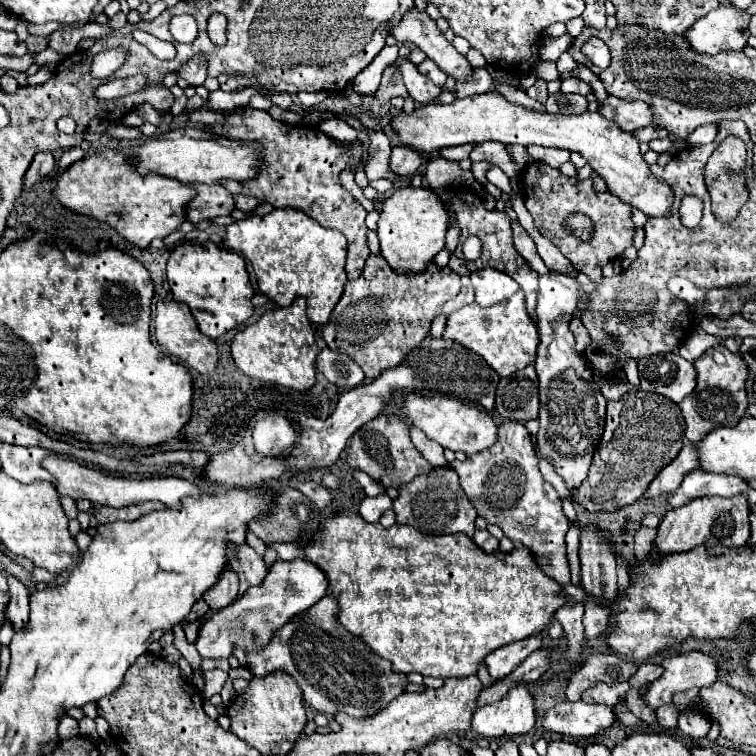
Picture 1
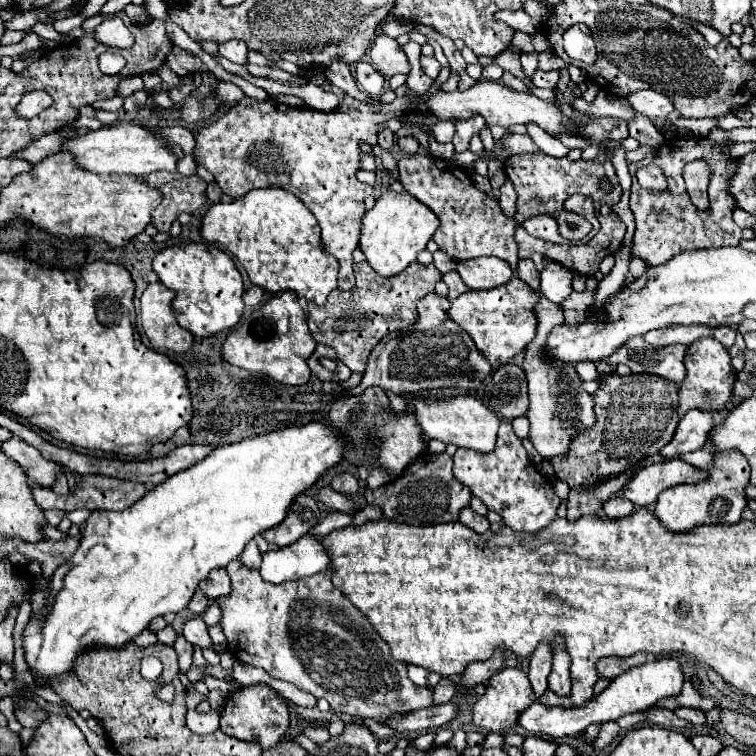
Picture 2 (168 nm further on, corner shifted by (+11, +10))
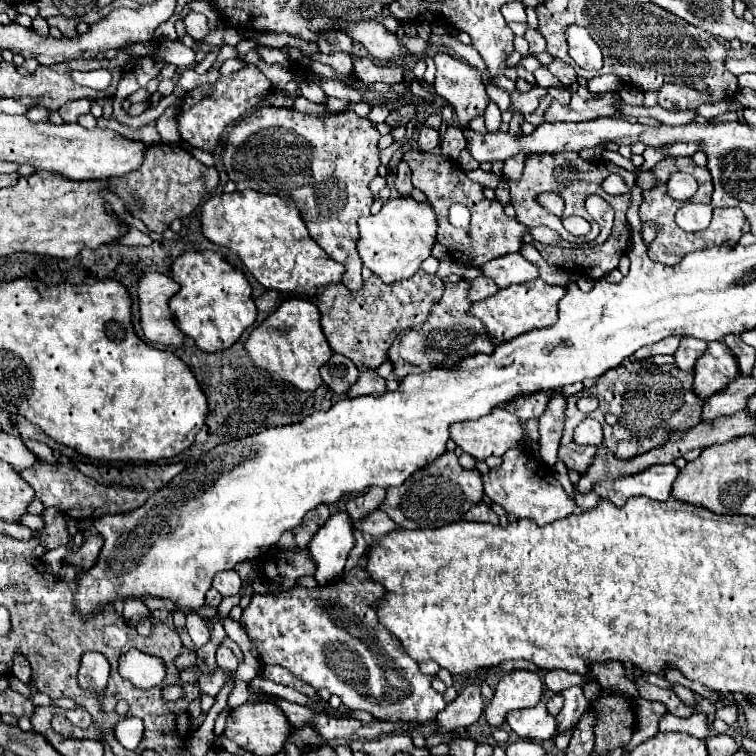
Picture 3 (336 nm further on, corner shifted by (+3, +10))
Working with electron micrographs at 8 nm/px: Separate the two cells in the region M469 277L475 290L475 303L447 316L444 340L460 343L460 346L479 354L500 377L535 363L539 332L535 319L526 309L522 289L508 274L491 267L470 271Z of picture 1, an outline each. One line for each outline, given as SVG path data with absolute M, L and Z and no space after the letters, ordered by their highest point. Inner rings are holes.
M491 267L470 271L469 277L475 290L475 304L484 308L508 301L519 289L508 274Z
M518 289L508 301L492 307L484 308L473 303L452 312L447 316L443 338L479 354L500 377L535 363L539 344L538 327L528 314L522 289Z

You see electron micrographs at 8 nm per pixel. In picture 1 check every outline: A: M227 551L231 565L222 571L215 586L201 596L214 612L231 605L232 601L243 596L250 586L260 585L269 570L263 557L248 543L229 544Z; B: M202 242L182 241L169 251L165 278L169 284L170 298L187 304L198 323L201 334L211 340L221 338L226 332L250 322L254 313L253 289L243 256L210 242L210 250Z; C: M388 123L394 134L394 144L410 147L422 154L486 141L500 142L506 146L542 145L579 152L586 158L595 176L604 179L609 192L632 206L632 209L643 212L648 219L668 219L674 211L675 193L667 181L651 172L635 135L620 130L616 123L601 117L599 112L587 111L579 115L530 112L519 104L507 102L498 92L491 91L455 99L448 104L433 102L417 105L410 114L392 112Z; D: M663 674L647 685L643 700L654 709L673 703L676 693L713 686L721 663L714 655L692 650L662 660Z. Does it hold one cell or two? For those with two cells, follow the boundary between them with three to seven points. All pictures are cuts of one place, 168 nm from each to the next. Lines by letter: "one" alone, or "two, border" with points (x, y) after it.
A: two, border (230, 566), (238, 578), (239, 595)
B: one
C: one
D: one

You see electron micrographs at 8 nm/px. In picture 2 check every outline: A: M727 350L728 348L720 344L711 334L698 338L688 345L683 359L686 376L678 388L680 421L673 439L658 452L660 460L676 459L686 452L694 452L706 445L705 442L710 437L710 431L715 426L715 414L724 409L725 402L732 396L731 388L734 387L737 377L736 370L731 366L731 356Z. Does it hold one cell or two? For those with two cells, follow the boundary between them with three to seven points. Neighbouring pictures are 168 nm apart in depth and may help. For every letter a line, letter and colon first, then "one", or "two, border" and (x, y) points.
A: two, border (715, 413), (712, 410), (692, 409), (687, 410), (680, 417)

